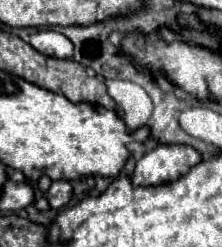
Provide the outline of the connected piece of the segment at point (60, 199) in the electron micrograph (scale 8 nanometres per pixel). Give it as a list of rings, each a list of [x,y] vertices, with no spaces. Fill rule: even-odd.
[[[56,180],[52,182],[50,190],[48,190],[48,202],[50,202],[50,208],[52,210],[60,210],[68,204],[72,196],[72,186],[68,180]]]

